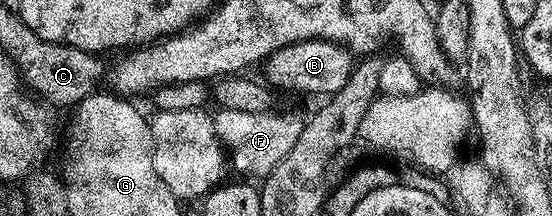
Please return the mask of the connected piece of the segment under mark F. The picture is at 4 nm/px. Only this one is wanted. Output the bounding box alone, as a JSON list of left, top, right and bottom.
[212,109,302,179]

